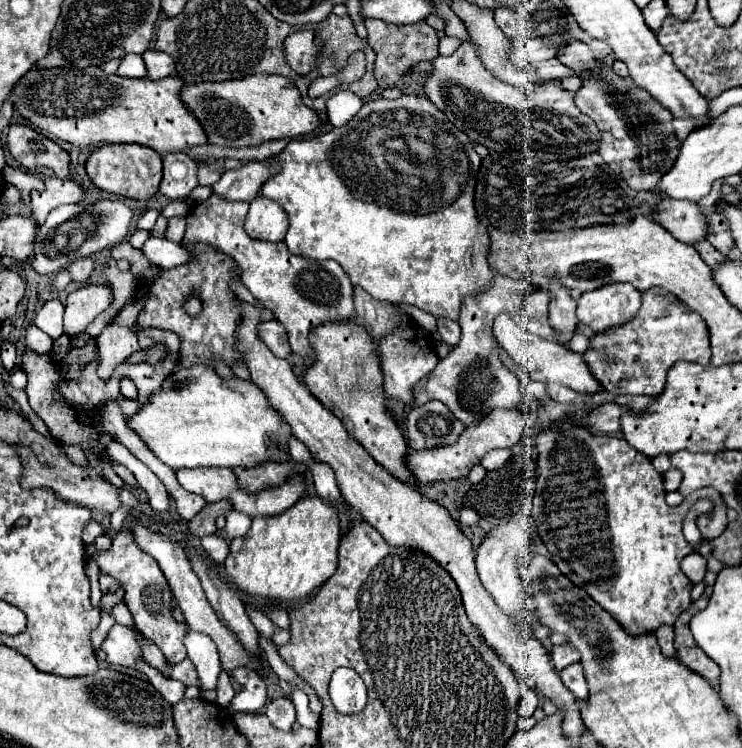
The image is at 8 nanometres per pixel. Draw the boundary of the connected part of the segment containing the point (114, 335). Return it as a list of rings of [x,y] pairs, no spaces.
[[[136,301],[132,305],[122,307],[120,317],[116,323],[108,325],[102,335],[96,339],[98,341],[98,377],[102,381],[108,381],[112,377],[112,371],[118,363],[122,363],[128,355],[138,351],[138,341],[136,335],[130,331],[134,323],[134,315],[142,309],[142,303]]]

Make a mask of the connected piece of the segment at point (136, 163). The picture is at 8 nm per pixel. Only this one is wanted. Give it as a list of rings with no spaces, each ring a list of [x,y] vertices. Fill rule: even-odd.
[[[102,145],[90,155],[86,171],[96,187],[122,197],[146,201],[158,191],[162,179],[162,157],[154,149],[142,145]]]

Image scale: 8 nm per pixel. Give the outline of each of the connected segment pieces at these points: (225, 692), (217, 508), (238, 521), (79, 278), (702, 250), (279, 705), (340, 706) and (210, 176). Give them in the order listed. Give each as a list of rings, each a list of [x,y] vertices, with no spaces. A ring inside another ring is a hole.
[[[220,673],[218,685],[216,685],[216,693],[218,693],[218,705],[226,707],[232,701],[232,697],[234,697],[236,691],[232,687],[232,679],[230,679],[228,673]]]
[[[230,501],[209,503],[198,513],[188,525],[192,537],[204,537],[216,533],[216,517],[226,515],[232,509]]]
[[[230,511],[226,515],[226,527],[224,527],[224,533],[226,537],[234,539],[238,535],[244,535],[246,531],[250,529],[250,517],[246,517],[244,513],[238,513],[238,511]]]
[[[84,257],[84,259],[78,259],[78,261],[72,261],[66,269],[70,271],[72,275],[72,281],[75,283],[86,283],[88,277],[92,275],[96,267],[96,261],[92,257]]]
[[[700,241],[700,243],[696,243],[694,247],[696,247],[696,251],[700,253],[700,257],[702,257],[710,267],[714,267],[716,263],[720,263],[720,261],[726,259],[726,257],[722,257],[722,255],[718,255],[708,241]]]
[[[278,697],[274,701],[268,703],[268,719],[270,723],[280,729],[280,731],[290,731],[292,723],[296,721],[296,711],[294,711],[294,705],[290,699],[286,697]]]
[[[338,669],[330,681],[330,697],[338,711],[358,713],[366,705],[366,685],[354,669]]]
[[[200,163],[200,167],[198,167],[200,185],[214,185],[220,179],[220,175],[222,175],[222,171],[216,171],[216,169],[212,169],[212,167],[204,165],[204,163]]]

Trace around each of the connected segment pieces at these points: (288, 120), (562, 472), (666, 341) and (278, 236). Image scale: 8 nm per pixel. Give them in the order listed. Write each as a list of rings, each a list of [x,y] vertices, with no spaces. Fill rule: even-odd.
[[[248,75],[220,83],[184,85],[180,99],[202,125],[208,143],[220,147],[252,147],[272,139],[296,139],[318,127],[318,117],[300,99],[300,93],[284,75]]]
[[[570,419],[552,425],[550,429],[542,431],[538,437],[538,489],[536,489],[536,497],[534,497],[534,521],[538,525],[538,533],[546,545],[546,549],[552,553],[552,561],[558,565],[558,569],[562,571],[562,575],[566,575],[576,587],[582,587],[602,609],[610,611],[610,615],[614,615],[614,619],[624,627],[626,633],[630,635],[646,635],[646,633],[654,633],[660,625],[674,625],[674,621],[678,619],[678,615],[692,603],[690,599],[690,591],[692,591],[692,581],[682,573],[680,569],[680,561],[694,551],[694,547],[684,539],[682,535],[682,519],[686,517],[690,507],[668,507],[664,501],[664,483],[662,483],[662,475],[654,469],[652,461],[648,461],[642,453],[634,451],[632,447],[628,447],[628,443],[624,439],[614,439],[610,435],[592,435],[588,429],[582,427],[574,427],[570,423]]]
[[[650,289],[642,293],[642,305],[638,313],[620,327],[610,327],[590,337],[590,347],[584,351],[586,365],[596,381],[612,395],[648,395],[662,393],[666,383],[666,371],[676,361],[694,361],[698,365],[710,365],[710,337],[706,321],[690,311],[668,291]]]
[[[256,197],[250,203],[244,229],[252,239],[278,243],[284,241],[288,229],[288,215],[282,211],[278,203],[272,203],[266,197]]]

